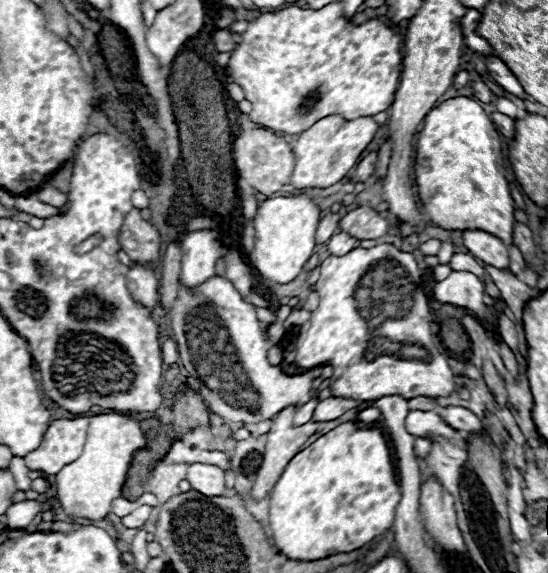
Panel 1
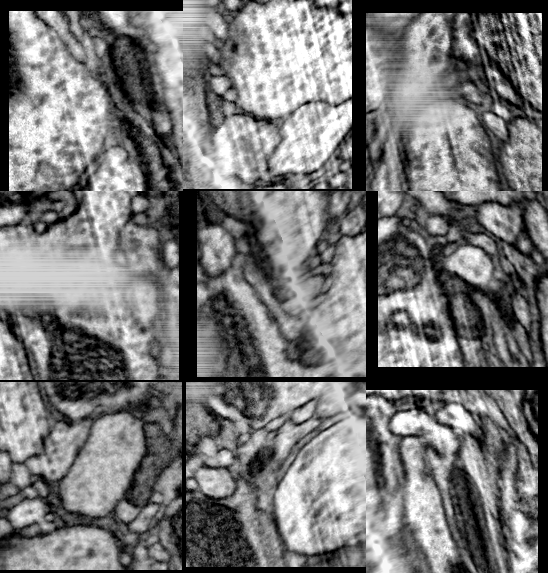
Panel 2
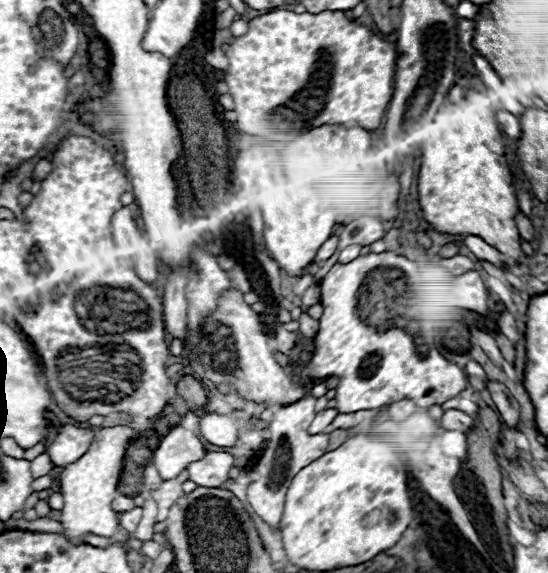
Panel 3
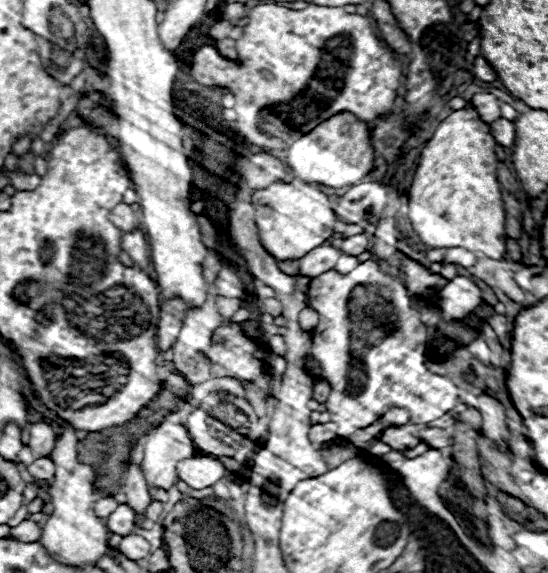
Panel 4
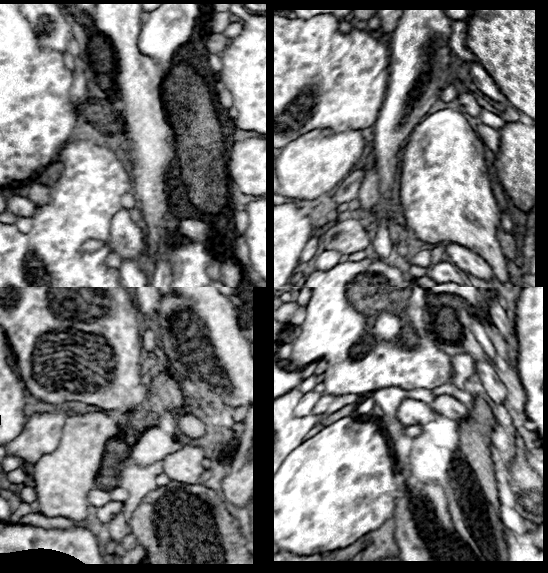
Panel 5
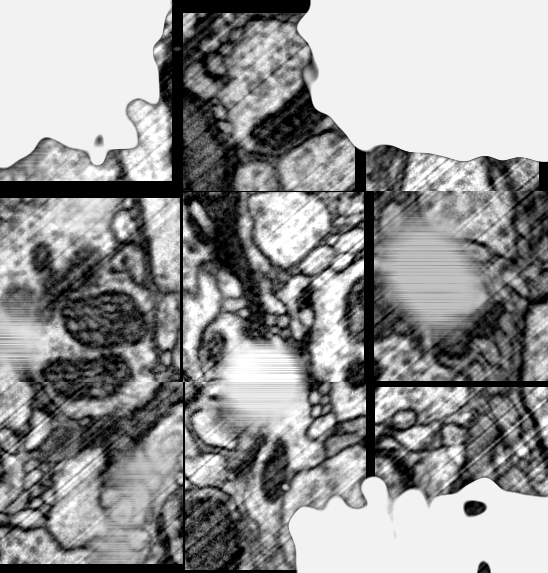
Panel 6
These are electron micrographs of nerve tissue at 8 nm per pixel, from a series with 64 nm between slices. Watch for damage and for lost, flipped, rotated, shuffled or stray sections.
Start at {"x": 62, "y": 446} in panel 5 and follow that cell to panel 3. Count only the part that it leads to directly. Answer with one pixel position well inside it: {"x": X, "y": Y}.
{"x": 89, "y": 486}

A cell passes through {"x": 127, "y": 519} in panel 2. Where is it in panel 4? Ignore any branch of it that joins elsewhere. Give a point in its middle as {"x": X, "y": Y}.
{"x": 103, "y": 508}

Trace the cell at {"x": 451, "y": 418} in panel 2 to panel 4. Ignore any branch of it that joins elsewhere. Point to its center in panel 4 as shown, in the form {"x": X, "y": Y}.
{"x": 437, "y": 437}

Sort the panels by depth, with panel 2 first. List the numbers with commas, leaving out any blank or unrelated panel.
2, 1, 5, 3, 6, 4

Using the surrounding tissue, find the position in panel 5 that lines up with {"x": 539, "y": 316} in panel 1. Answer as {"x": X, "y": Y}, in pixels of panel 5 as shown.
{"x": 534, "y": 303}

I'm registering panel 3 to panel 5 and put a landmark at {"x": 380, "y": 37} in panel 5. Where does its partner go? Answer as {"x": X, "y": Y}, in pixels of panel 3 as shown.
{"x": 387, "y": 31}

